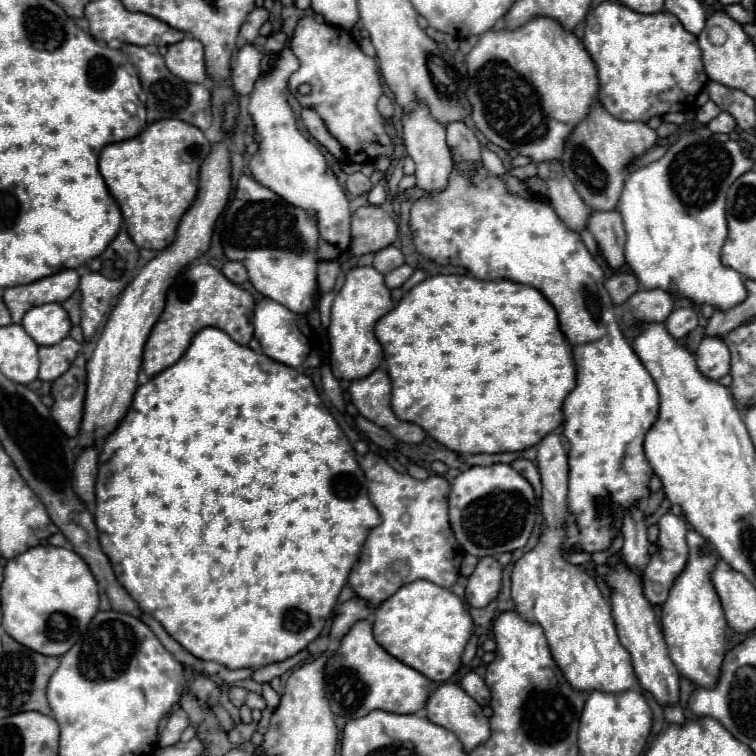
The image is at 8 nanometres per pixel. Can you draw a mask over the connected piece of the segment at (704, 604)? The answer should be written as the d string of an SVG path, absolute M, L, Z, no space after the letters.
M693 529L687 533L687 545L689 545L689 563L673 583L667 601L661 605L661 627L665 643L669 647L669 657L679 669L679 673L691 683L695 683L695 687L711 689L719 683L721 665L725 659L725 629L727 629L719 597L709 577L717 563L717 555L715 553L709 553L705 557L699 555L697 549L705 547L705 539Z

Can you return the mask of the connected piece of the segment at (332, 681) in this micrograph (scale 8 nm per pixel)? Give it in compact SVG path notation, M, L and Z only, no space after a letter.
M367 619L357 621L343 635L339 647L327 659L323 675L325 675L325 697L331 705L331 711L345 719L363 717L375 709L389 713L417 713L419 709L425 707L425 701L431 691L427 677L391 657L375 641L371 623Z

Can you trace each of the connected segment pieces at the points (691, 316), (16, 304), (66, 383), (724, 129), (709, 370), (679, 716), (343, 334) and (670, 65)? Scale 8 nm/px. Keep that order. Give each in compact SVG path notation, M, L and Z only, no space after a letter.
M691 307L675 309L675 311L667 317L665 327L667 327L667 331L669 331L671 337L683 339L687 333L691 333L691 331L697 327L697 313L695 313Z
M65 269L45 279L39 279L29 285L7 287L3 289L3 301L11 311L13 323L21 323L23 315L43 303L63 303L79 285L79 275L75 269Z
M79 353L71 363L69 371L63 373L51 385L51 417L67 437L79 433L79 423L83 417L83 399L85 399L85 355Z
M719 113L707 127L709 127L709 131L711 133L731 133L733 129L735 129L735 119L731 117L731 115L727 115L727 113Z
M705 337L695 353L695 359L697 359L697 367L699 371L713 379L713 381L719 381L723 375L729 373L729 349L727 345L723 343L723 339L717 339L717 337Z
M679 705L667 707L667 709L665 709L665 719L667 719L667 723L679 723L679 725L683 725L683 721L685 721L683 709L681 709Z
M351 267L345 275L343 289L335 295L331 307L331 325L329 325L329 341L331 341L331 371L339 381L355 381L371 375L375 367L383 361L383 349L375 339L373 327L375 323L393 309L391 293L385 287L383 275L375 267Z
M605 1L589 11L583 45L597 65L601 105L623 121L647 123L651 117L671 111L689 111L693 97L707 85L695 35L687 33L667 11L641 15L621 3Z

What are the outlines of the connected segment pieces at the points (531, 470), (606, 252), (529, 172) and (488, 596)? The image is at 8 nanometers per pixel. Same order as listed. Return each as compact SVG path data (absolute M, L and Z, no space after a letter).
M517 459L515 463L511 463L511 467L515 467L515 471L519 471L535 489L537 495L537 505L541 505L541 479L539 479L539 471L535 467L535 463L527 461L527 459Z
M619 211L607 213L591 213L587 229L595 237L599 251L611 269L619 269L625 263L623 247L625 247L625 231L621 223Z
M530 163L523 167L512 168L508 175L525 181L537 175L537 165L535 163Z
M481 557L475 571L467 579L467 603L485 607L501 589L501 565L495 557Z

